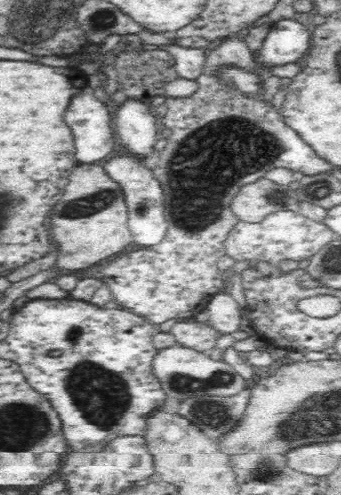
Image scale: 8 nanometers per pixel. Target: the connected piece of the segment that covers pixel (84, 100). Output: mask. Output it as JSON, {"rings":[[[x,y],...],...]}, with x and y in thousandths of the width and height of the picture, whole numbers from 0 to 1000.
{"rings":[[[261,184],[226,192],[211,208],[214,216],[202,216],[202,224],[191,228],[191,248],[202,253],[220,281],[220,329],[232,335],[270,335],[284,329],[299,333],[311,321],[326,321],[337,305],[331,240],[311,212],[276,200]]]}

